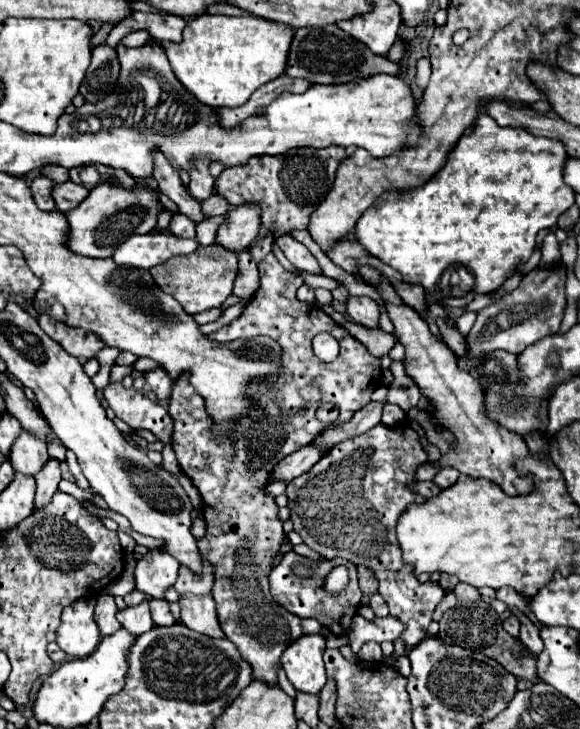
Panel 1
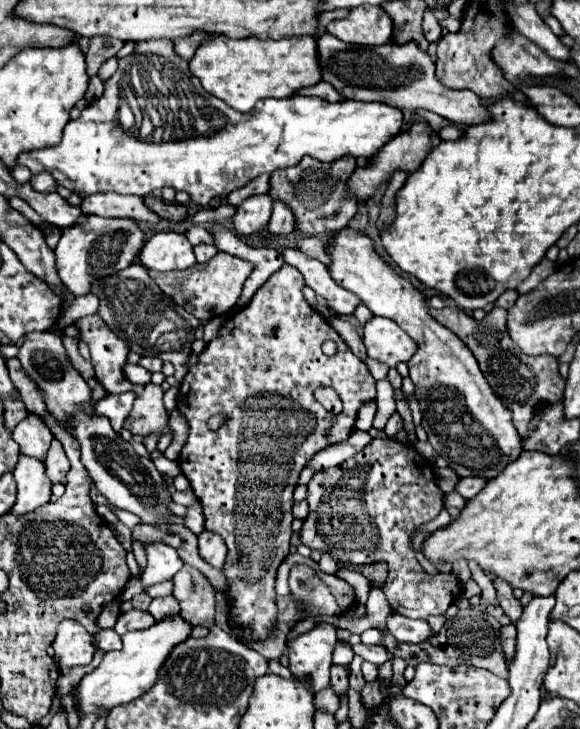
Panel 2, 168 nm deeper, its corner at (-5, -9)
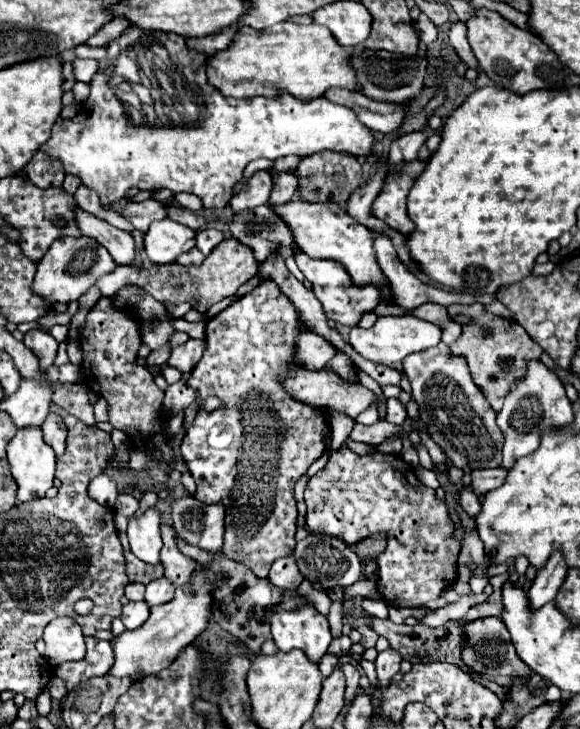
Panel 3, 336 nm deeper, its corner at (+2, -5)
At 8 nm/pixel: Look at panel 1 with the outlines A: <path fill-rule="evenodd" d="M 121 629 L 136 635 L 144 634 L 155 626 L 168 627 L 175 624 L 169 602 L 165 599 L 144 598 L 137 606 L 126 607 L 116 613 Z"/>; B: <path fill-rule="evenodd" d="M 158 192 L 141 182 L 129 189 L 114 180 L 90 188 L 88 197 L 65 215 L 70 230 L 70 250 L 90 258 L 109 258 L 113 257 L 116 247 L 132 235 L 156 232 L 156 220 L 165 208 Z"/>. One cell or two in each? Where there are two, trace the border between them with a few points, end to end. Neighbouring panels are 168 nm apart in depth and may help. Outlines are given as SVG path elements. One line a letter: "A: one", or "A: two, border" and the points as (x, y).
A: two, border (153, 599), (150, 602), (149, 610), (150, 617), (155, 625)
B: one

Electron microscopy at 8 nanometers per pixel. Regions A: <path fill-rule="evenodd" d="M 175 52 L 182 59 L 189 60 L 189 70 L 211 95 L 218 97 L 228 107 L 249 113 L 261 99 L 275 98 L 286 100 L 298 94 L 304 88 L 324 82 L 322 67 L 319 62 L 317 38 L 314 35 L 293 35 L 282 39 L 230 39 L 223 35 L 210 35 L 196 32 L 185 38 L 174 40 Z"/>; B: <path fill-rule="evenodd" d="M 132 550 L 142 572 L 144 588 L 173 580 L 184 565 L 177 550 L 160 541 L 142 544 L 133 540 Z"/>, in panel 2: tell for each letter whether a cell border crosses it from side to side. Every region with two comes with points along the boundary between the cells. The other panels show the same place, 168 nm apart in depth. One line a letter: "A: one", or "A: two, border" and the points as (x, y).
A: two, border (210, 37), (196, 49), (190, 60)
B: two, border (144, 544), (146, 567), (143, 572)

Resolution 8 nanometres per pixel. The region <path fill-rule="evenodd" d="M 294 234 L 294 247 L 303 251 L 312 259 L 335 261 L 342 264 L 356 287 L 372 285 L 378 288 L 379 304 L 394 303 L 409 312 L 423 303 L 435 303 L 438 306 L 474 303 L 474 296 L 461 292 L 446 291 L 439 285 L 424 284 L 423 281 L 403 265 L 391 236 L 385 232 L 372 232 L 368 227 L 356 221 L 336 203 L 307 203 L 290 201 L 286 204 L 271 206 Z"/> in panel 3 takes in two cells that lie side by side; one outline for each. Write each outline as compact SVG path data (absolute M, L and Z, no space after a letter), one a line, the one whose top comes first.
M290 201L286 204L271 206L294 234L294 247L312 259L335 261L342 264L356 287L372 285L378 288L379 304L393 303L388 279L382 272L374 252L374 232L356 221L336 203L307 203Z
M374 232L374 252L375 259L378 260L379 266L384 272L386 279L388 279L390 291L392 292L392 302L395 305L400 306L405 311L409 312L423 303L435 303L438 306L452 306L452 304L461 304L461 303L474 303L476 299L474 296L467 295L461 292L446 291L441 289L439 285L433 284L424 284L423 281L415 275L415 273L410 272L406 266L403 265L391 236L385 232Z

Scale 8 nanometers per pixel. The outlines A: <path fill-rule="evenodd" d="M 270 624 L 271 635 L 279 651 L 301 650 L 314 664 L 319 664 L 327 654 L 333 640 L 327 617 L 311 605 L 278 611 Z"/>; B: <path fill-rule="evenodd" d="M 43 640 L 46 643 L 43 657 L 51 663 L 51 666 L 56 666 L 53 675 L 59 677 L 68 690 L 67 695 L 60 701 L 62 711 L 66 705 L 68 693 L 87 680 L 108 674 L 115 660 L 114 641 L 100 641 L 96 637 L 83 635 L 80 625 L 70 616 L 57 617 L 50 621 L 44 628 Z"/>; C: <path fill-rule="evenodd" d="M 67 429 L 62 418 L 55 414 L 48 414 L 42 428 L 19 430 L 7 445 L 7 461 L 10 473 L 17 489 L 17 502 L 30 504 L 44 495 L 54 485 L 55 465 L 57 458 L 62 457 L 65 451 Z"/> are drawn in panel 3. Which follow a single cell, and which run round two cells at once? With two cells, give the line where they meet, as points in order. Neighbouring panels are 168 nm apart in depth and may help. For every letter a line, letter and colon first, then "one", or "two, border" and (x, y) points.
A: one
B: two, border (85, 636), (84, 656), (79, 660), (61, 662), (56, 666)
C: two, border (41, 428), (42, 439), (57, 457)

